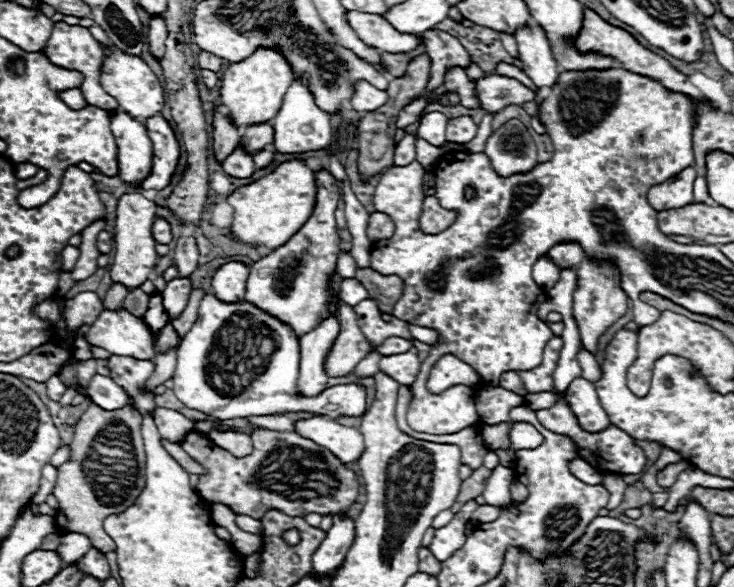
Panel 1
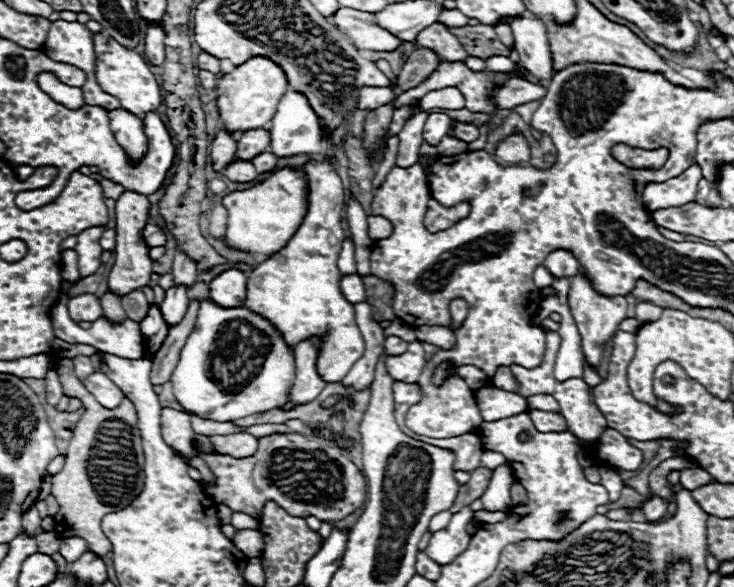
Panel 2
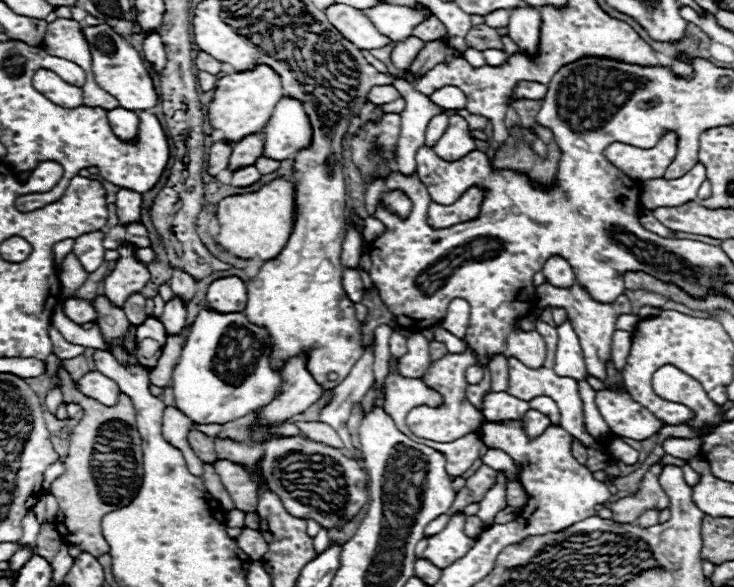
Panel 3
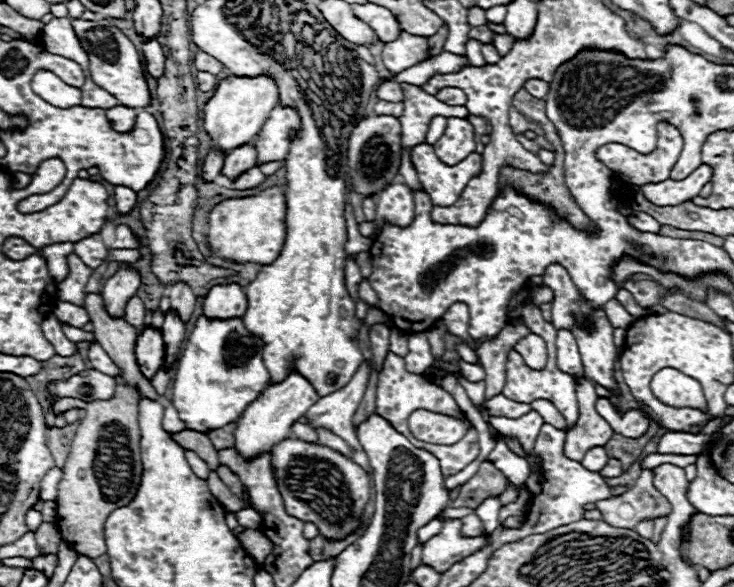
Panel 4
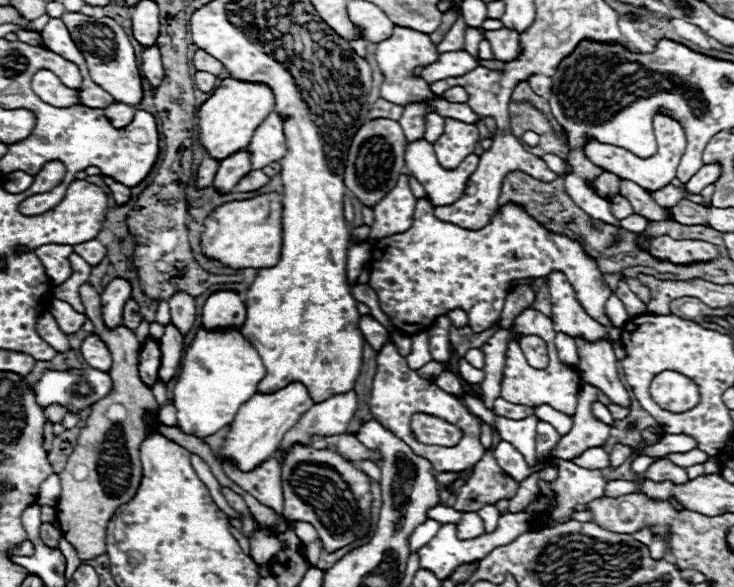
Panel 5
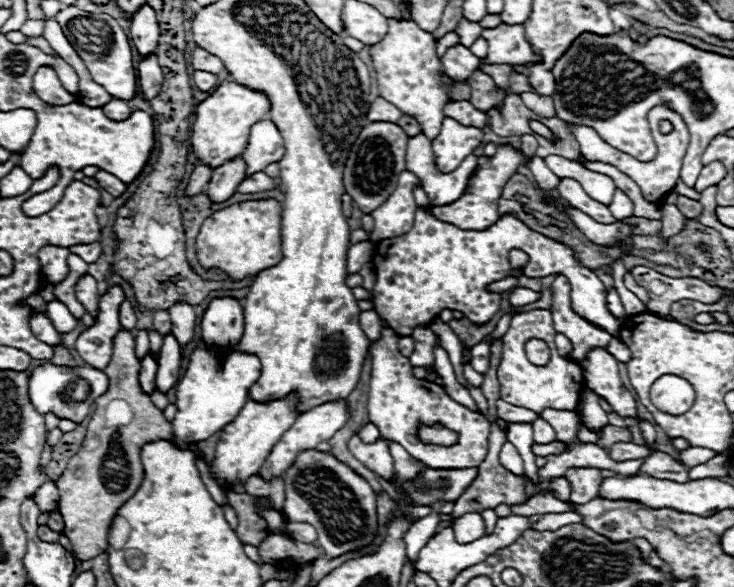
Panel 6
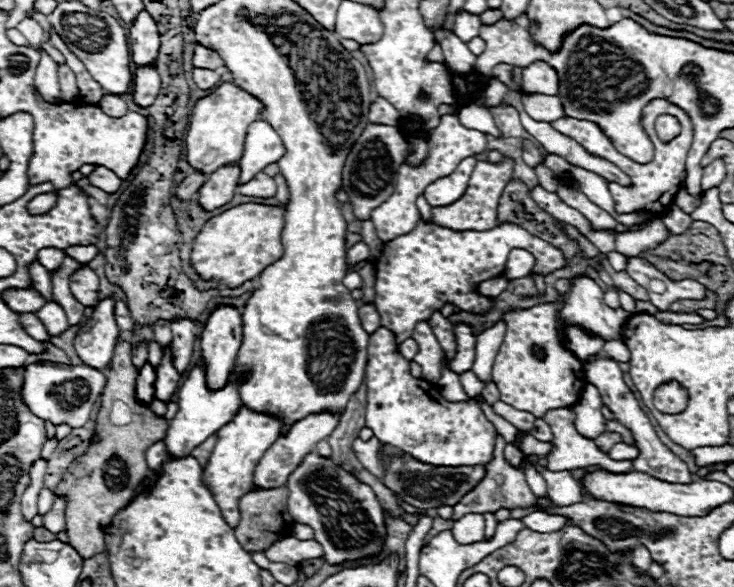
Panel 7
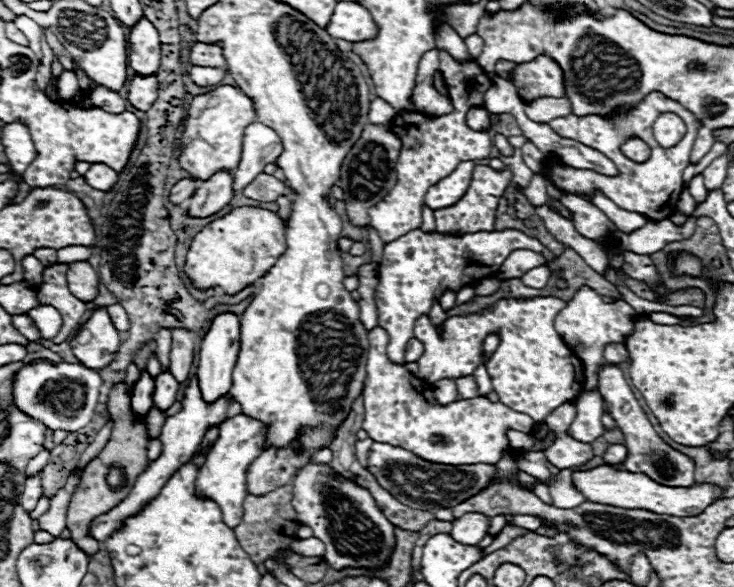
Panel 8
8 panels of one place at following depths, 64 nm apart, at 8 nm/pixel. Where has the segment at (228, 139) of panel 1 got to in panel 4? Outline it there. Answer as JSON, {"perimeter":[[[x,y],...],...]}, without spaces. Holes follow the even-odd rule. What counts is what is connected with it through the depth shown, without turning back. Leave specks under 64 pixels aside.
{"perimeter":[[[210,150],[210,154],[204,158],[204,164],[202,164],[202,178],[212,182],[220,172],[222,172],[222,166],[224,166],[224,158],[226,154],[220,154],[218,150]]]}

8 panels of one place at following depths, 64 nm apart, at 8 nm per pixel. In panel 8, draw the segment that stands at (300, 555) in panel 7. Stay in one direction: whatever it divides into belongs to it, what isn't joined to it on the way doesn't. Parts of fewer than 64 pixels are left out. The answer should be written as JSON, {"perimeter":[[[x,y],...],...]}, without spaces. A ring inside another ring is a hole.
{"perimeter":[[[306,538],[306,540],[292,542],[290,550],[292,550],[294,554],[304,554],[306,558],[322,556],[322,554],[324,554],[324,542],[320,542],[318,538]]]}

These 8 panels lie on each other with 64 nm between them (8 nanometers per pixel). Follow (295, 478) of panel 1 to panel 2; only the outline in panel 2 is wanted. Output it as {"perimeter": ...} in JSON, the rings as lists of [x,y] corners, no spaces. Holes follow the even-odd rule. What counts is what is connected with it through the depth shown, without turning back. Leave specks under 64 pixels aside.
{"perimeter":[[[270,434],[258,438],[258,450],[250,458],[232,458],[228,454],[200,454],[192,444],[194,456],[208,462],[216,482],[200,482],[204,494],[224,502],[234,512],[260,518],[264,502],[272,500],[288,514],[316,516],[326,522],[338,522],[366,500],[366,482],[362,472],[338,448],[306,438],[302,434]]]}

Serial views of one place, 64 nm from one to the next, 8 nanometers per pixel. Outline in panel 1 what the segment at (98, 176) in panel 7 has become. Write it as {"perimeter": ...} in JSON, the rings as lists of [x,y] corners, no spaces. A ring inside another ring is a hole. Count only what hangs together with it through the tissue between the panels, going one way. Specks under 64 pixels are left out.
{"perimeter":[[[130,192],[120,196],[118,208],[116,208],[116,228],[114,228],[114,262],[110,270],[110,276],[114,282],[122,282],[130,288],[136,288],[150,276],[150,270],[156,266],[158,242],[152,238],[156,208],[158,208],[156,202],[144,198],[140,192]]]}

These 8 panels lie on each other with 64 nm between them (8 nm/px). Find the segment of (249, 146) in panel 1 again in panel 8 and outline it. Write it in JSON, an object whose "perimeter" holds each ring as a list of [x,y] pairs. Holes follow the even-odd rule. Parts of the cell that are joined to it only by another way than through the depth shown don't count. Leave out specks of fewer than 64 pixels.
{"perimeter":[[[226,170],[220,174],[214,174],[212,178],[208,178],[208,182],[202,182],[202,186],[190,198],[188,212],[200,218],[216,214],[232,200],[234,196],[232,182],[234,182],[234,176],[228,174]]]}

